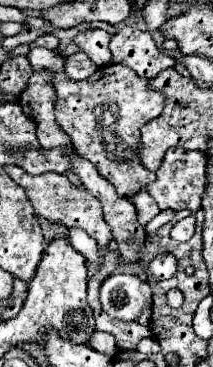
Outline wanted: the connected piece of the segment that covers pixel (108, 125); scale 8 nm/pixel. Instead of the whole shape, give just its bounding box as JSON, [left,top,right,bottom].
[28,48,164,198]

